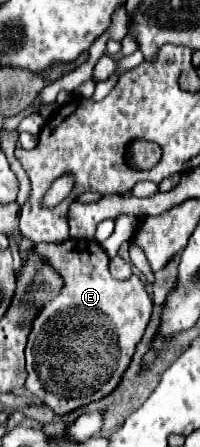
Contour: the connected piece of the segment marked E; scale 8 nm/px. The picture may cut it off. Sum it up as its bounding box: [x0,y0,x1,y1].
[26,241,152,415]

